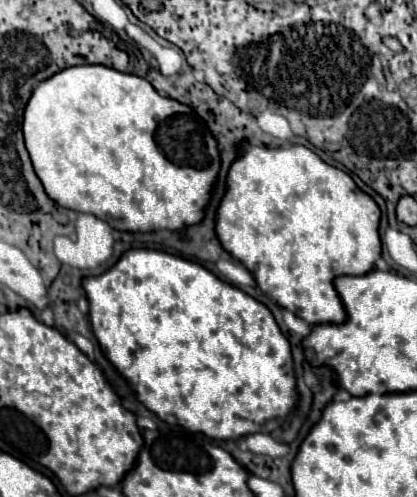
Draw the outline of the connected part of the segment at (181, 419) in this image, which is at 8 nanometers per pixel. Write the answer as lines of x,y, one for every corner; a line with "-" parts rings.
133,248
127,250
107,272
99,276
83,278
83,290
89,300
89,322
91,330
99,342
99,348
103,356
115,366
115,370
125,378
129,388
135,392
137,400
145,404
153,414
157,414
161,420
169,424
177,424
187,428
189,432
201,432
215,440
237,440
247,434
255,432
273,432
275,428
281,428
283,420
289,416
295,404
295,372
293,372
293,358
287,338
281,334
273,314
267,306
253,300
249,294
241,292
239,288
223,282
213,272
203,268
197,262
189,262
181,256
173,256
161,250
147,250
147,248

